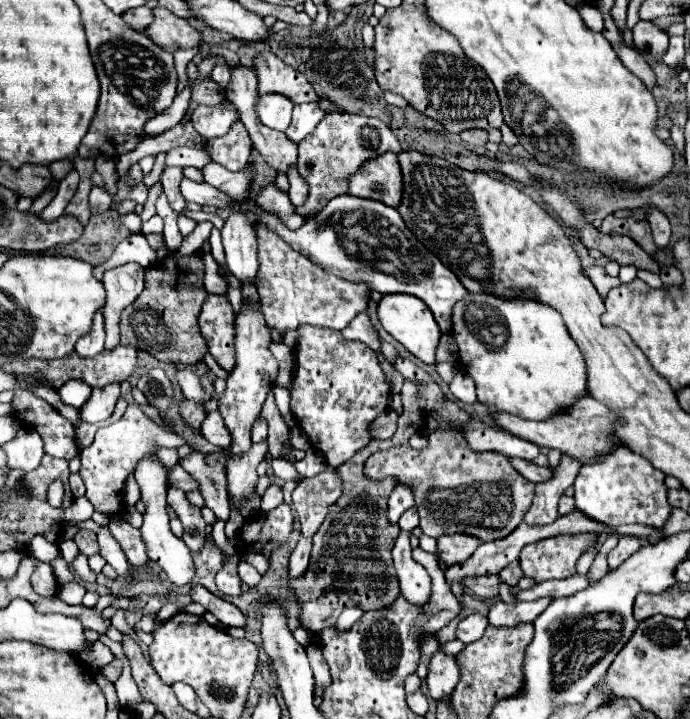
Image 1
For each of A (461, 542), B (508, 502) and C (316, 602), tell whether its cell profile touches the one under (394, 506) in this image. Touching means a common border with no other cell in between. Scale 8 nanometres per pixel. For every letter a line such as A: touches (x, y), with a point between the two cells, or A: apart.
A: apart
B: touches (410, 489)
C: touches (385, 508)

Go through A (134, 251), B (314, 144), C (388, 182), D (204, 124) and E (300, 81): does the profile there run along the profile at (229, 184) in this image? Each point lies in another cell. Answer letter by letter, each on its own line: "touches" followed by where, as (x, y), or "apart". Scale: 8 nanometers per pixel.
A: apart
B: apart
C: apart
D: apart
E: apart

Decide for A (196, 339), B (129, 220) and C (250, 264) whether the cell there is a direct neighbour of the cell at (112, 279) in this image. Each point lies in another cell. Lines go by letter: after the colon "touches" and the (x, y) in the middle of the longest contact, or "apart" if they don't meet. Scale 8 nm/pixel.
A: touches (129, 305)
B: apart
C: apart

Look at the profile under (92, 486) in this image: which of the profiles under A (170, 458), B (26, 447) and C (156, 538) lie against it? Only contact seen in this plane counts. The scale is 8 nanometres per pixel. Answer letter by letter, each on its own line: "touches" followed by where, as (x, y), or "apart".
A: touches (166, 447)
B: apart
C: touches (141, 459)

